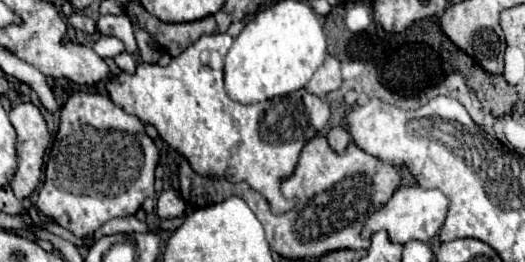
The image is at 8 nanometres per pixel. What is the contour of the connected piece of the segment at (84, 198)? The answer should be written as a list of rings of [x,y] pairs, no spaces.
[[[71,93],[61,107],[59,131],[45,169],[45,185],[37,207],[75,237],[87,239],[115,217],[135,215],[145,199],[155,197],[155,167],[159,149],[147,137],[145,125],[97,93]]]

